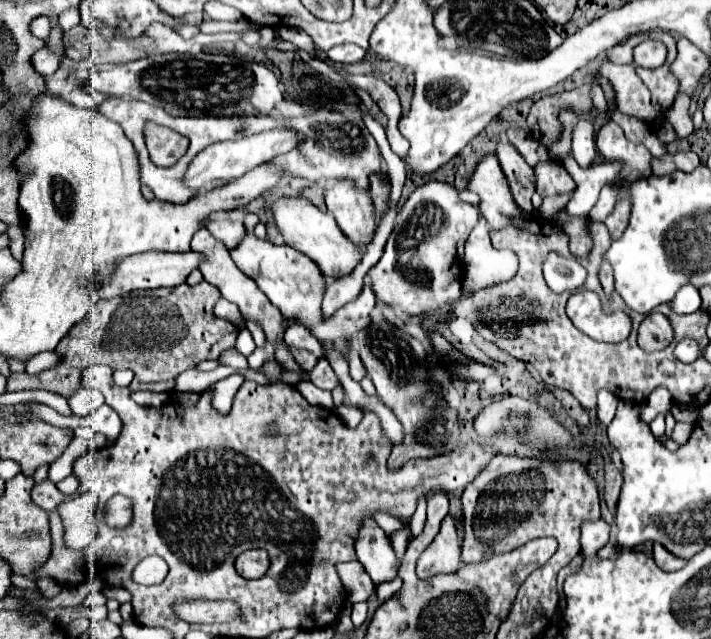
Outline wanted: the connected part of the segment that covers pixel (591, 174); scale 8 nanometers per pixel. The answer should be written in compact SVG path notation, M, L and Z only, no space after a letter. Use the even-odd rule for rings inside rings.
M567 156L567 160L563 162L563 166L569 170L569 174L573 176L573 180L577 182L577 188L571 196L571 200L567 202L567 212L571 216L587 216L589 210L595 206L599 192L603 186L611 184L621 168L623 162L605 162L605 164L593 164L589 170L581 170L575 162L573 156Z

